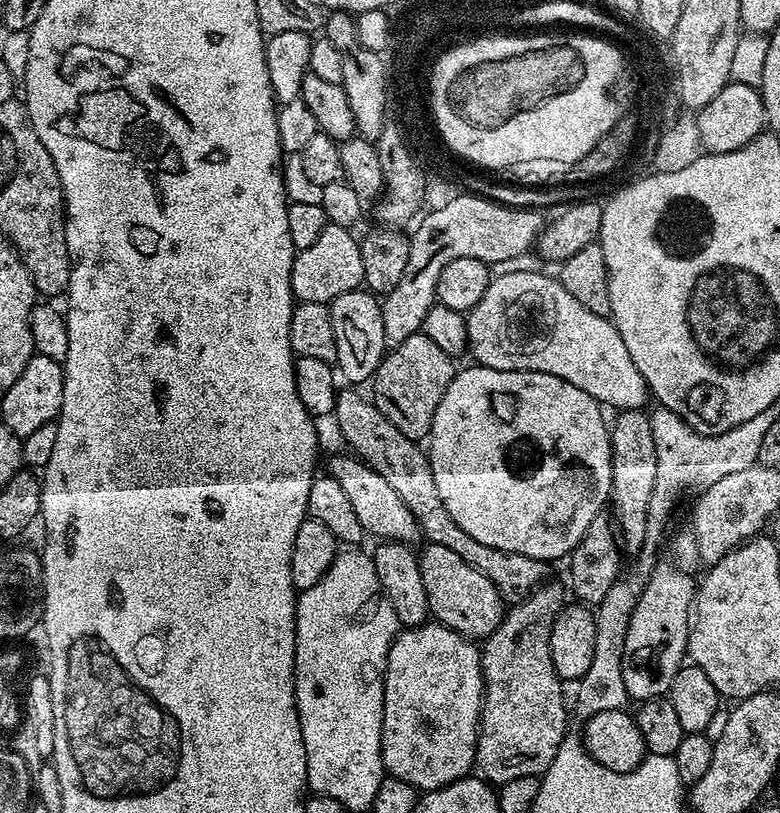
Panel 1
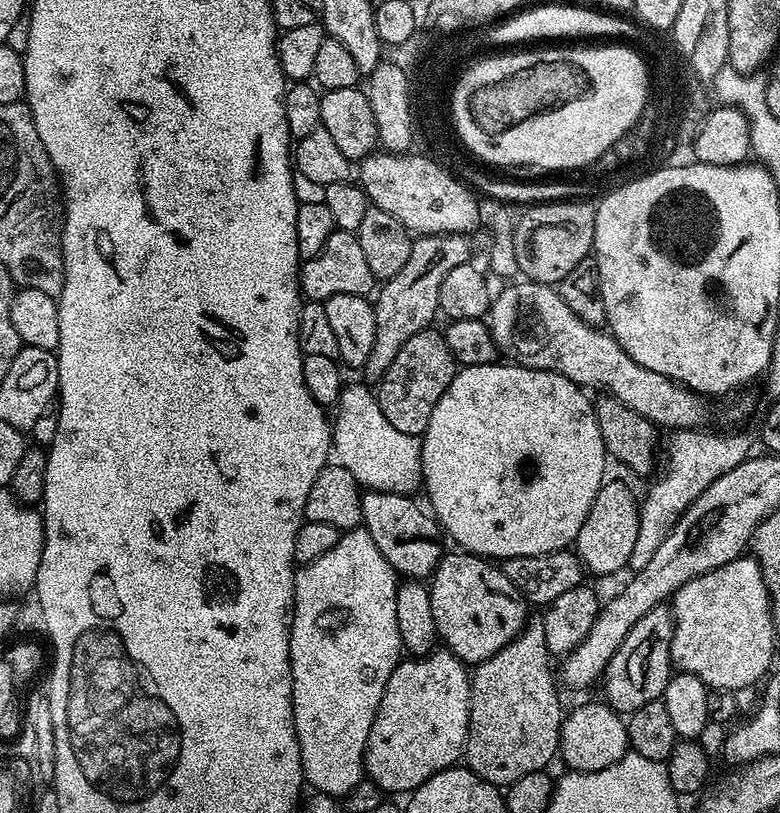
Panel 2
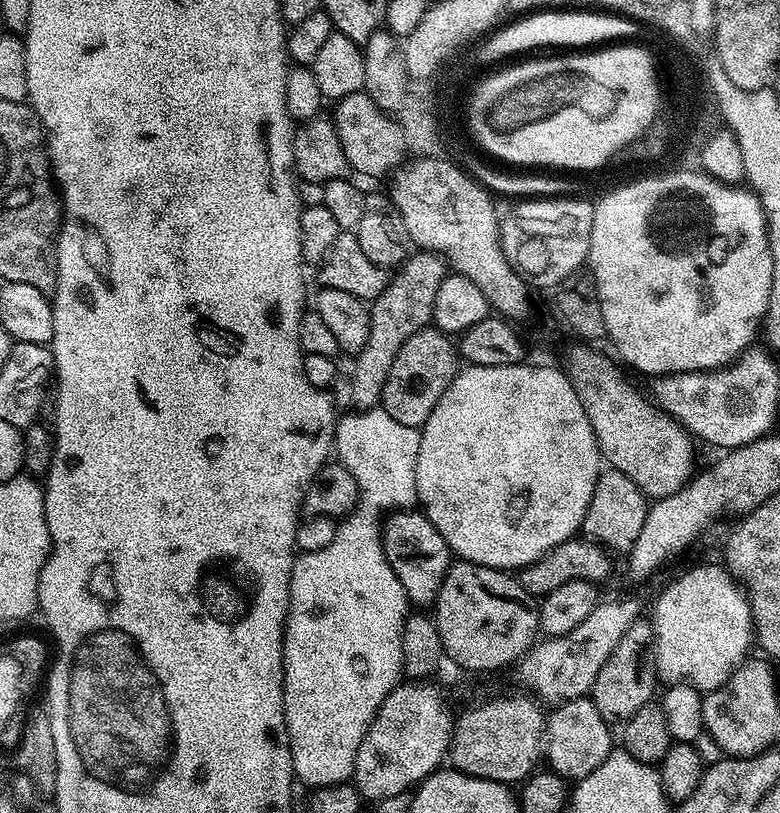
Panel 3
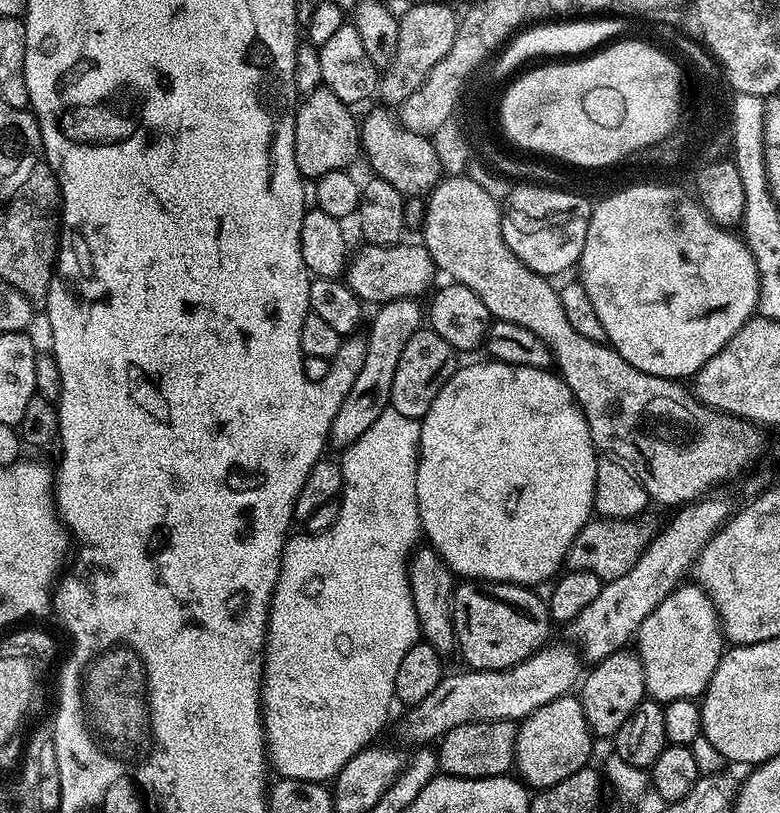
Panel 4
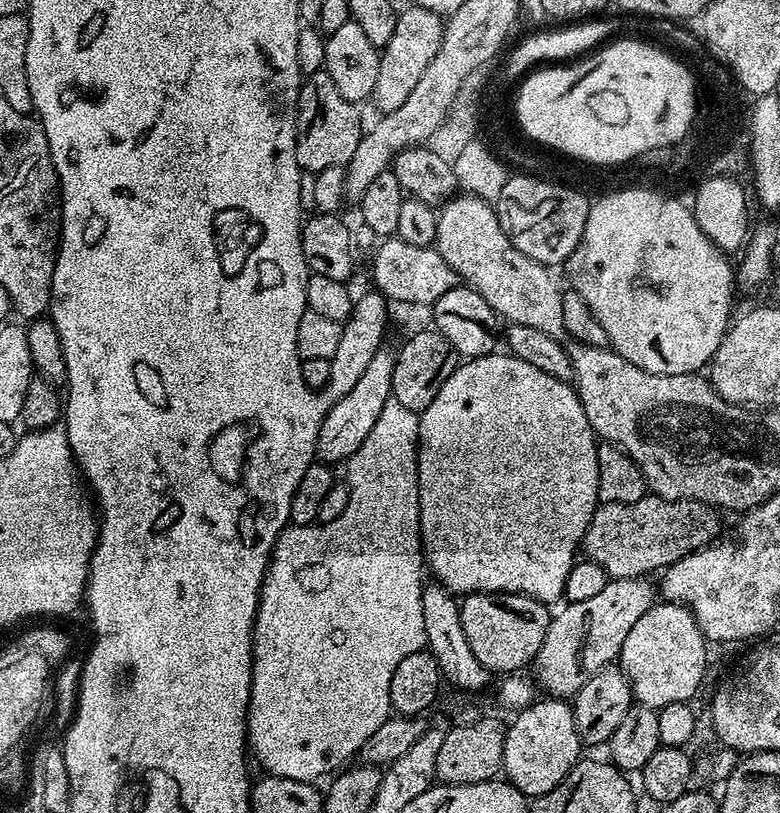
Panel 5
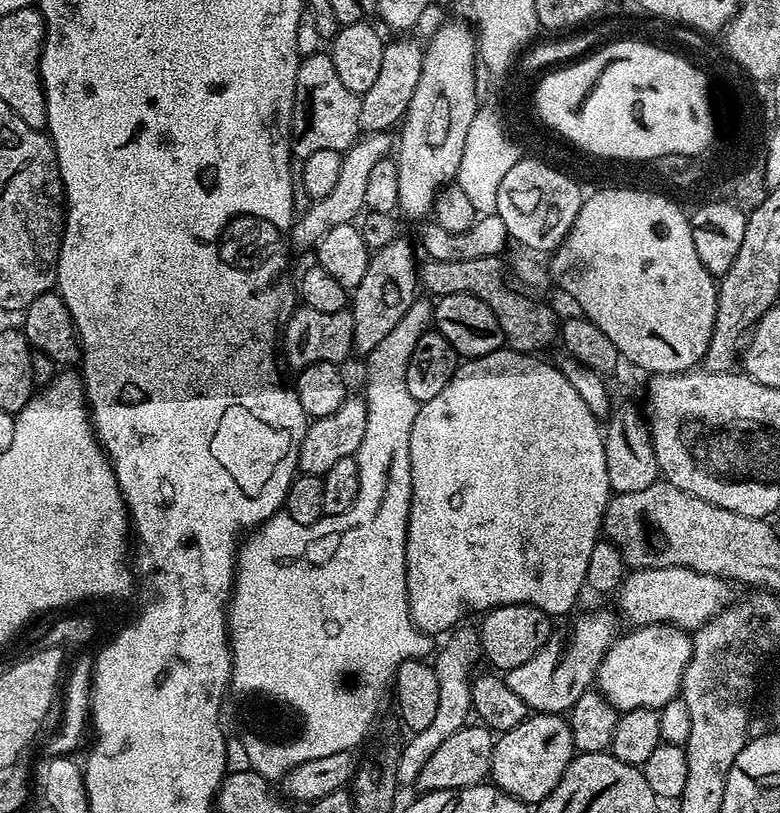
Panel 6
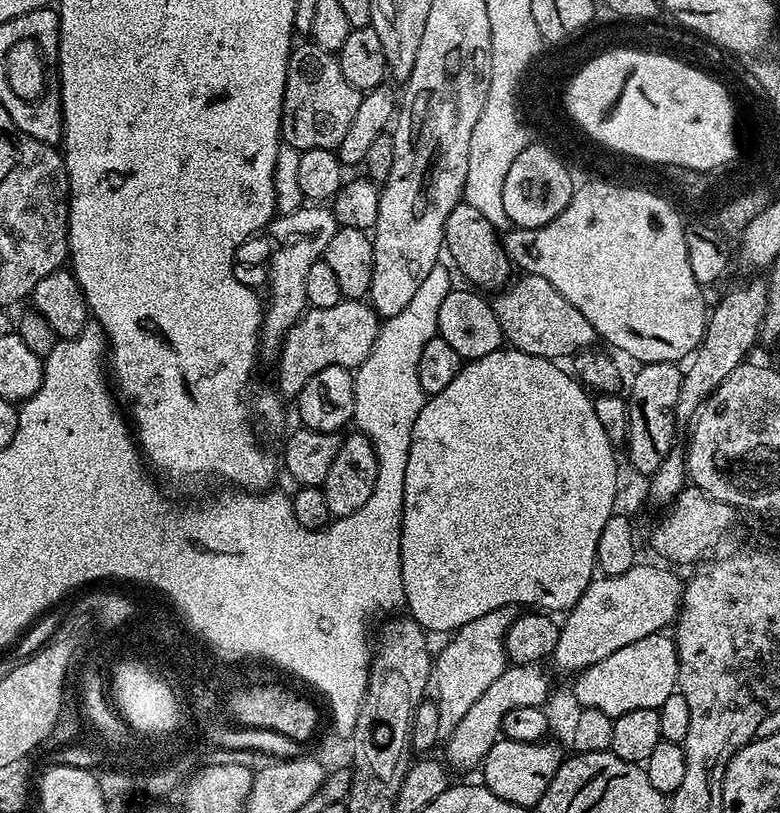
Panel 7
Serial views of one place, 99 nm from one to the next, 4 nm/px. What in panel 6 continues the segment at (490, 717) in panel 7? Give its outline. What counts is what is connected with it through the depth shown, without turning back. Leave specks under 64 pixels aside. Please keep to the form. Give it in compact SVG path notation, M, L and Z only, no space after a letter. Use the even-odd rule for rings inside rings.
M584 612L573 622L564 641L559 638L548 640L542 650L530 658L530 662L507 669L506 683L510 690L514 690L514 694L518 694L518 698L527 702L533 713L567 713L574 702L578 702L578 698L582 698L582 694L593 687L596 671L617 635L616 620L610 613Z

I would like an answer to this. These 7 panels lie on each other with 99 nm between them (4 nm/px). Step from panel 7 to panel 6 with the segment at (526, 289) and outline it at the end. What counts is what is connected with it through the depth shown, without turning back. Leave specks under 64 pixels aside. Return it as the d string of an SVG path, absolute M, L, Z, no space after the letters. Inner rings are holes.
M475 256L469 260L462 262L442 262L441 260L425 259L418 268L418 280L428 292L433 292L433 297L439 298L449 296L455 292L462 294L470 294L474 298L478 298L482 302L486 302L486 306L490 306L490 310L494 314L494 318L498 318L498 322L502 326L502 334L507 347L512 348L515 352L526 352L529 354L539 353L539 348L547 346L551 340L555 341L558 336L558 319L544 304L539 304L536 300L531 300L523 291L515 292L508 285L508 280L504 277L504 268L506 272L506 264L503 264L500 256Z

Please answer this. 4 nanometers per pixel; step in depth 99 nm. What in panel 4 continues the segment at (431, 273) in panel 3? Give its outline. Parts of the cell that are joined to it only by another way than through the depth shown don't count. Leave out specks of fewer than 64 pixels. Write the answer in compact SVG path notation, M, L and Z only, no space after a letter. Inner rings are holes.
M416 298L391 300L379 305L372 316L372 325L368 328L368 345L364 348L364 357L358 360L360 369L358 378L350 386L350 394L342 402L338 414L334 414L331 443L347 446L378 422L382 413L389 411L392 399L390 386L394 386L394 370L398 370L398 358L410 337L425 323L426 312L421 301Z

